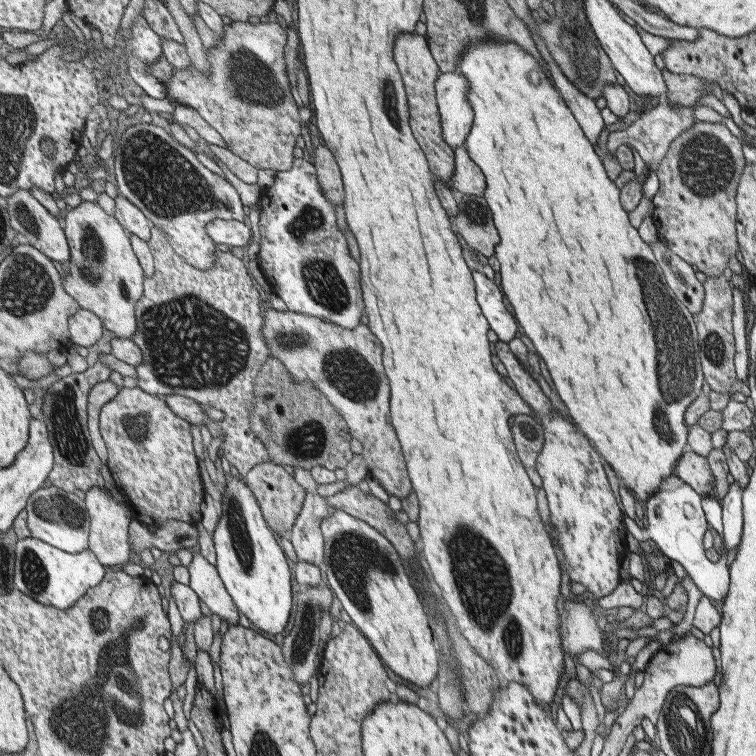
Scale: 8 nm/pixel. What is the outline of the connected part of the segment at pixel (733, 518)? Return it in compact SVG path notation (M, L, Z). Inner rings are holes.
M737 482L728 486L725 496L720 498L722 546L725 552L738 546L742 535L742 489Z

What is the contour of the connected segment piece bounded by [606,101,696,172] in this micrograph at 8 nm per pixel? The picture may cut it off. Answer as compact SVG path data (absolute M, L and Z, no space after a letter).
M661 101L655 108L651 107L649 110L641 112L639 117L629 127L609 133L606 141L606 150L612 153L620 144L632 146L649 170L655 172L661 159L664 158L671 141L675 140L675 137L682 132L685 132L695 121L691 114L691 107L683 107L677 104L676 108L673 108L673 106Z

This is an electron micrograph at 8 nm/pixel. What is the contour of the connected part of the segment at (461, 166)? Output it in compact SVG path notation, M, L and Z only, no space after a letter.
M464 145L454 149L455 173L450 180L451 188L457 195L472 194L482 196L485 183L483 173L480 168L468 157Z

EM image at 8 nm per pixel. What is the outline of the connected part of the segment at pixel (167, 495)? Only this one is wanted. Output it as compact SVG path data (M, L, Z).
M136 385L124 386L112 401L103 407L100 427L111 456L111 466L108 466L108 469L139 522L147 526L171 524L171 520L195 526L201 523L201 507L206 493L199 474L199 458L193 448L190 422L177 416L162 396L149 394Z

